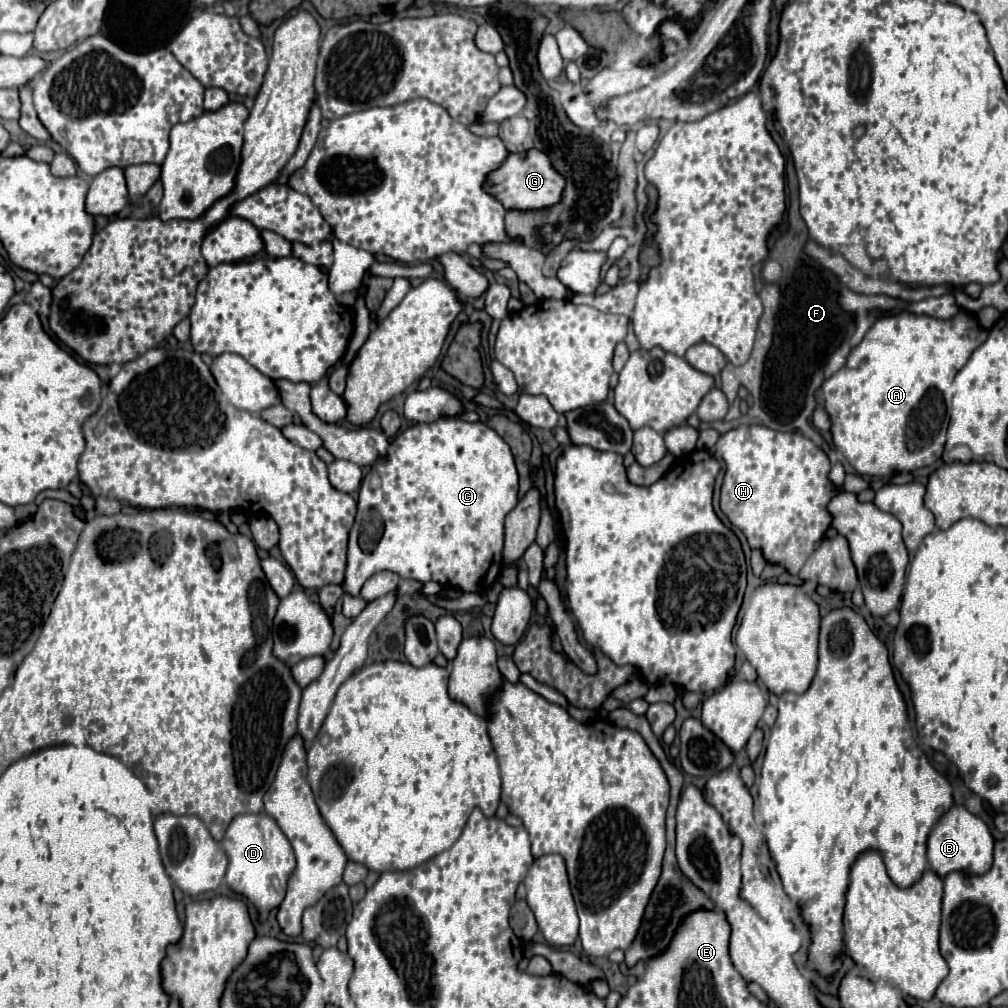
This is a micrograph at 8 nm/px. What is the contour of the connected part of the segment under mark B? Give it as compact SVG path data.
M953 805L933 827L927 839L927 859L929 867L945 877L951 871L967 871L981 875L989 871L993 863L993 837L989 827L975 815L971 815L963 805Z

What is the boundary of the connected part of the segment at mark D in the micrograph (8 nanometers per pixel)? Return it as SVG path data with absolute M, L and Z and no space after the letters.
M249 813L239 815L231 821L231 825L225 831L225 837L221 841L227 857L227 883L235 893L245 895L257 909L261 919L267 917L267 913L273 907L279 907L279 903L285 897L287 889L287 877L295 869L295 855L291 849L291 843L287 841L285 833L279 829L277 821L269 817L267 813Z

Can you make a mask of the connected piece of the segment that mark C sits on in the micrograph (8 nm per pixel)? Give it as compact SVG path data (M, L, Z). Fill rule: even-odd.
M437 419L433 423L415 423L403 429L389 443L387 457L377 461L361 481L357 517L349 533L343 591L359 595L361 585L371 575L379 571L393 571L399 573L401 579L415 579L421 583L437 581L441 587L485 595L501 573L503 521L517 505L517 491L517 469L511 449L485 423Z

